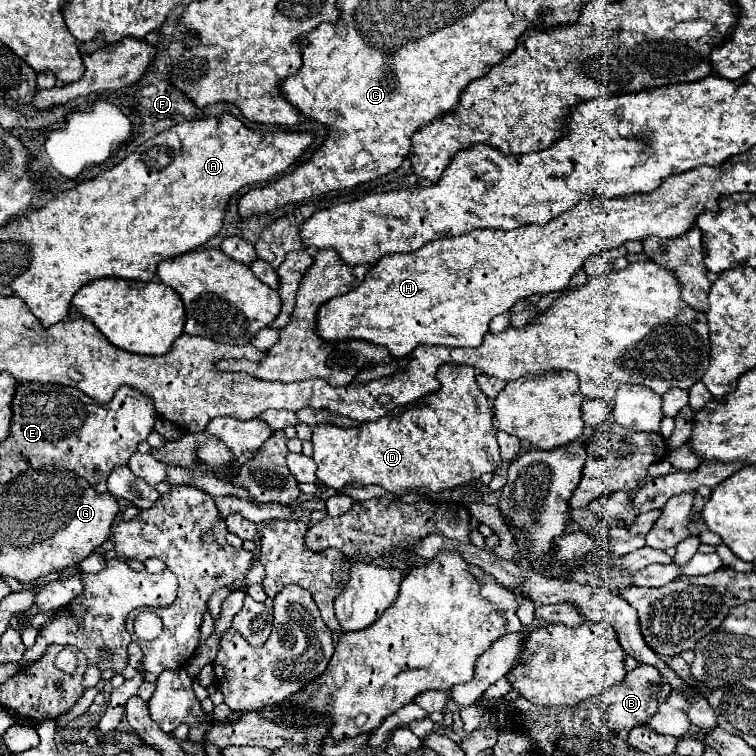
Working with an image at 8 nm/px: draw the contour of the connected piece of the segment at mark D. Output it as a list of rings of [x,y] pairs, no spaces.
[[[444,364],[438,370],[440,390],[410,402],[408,406],[400,406],[392,410],[388,416],[378,422],[360,424],[358,428],[338,428],[334,424],[316,424],[312,430],[314,444],[314,462],[318,466],[318,482],[342,490],[346,486],[364,488],[370,484],[378,484],[396,496],[404,496],[410,492],[442,492],[454,490],[464,482],[480,478],[482,474],[494,472],[500,466],[500,450],[496,442],[496,432],[492,424],[492,410],[488,398],[480,392],[476,384],[476,370],[470,366]]]

